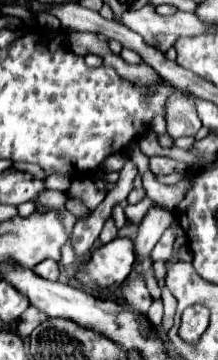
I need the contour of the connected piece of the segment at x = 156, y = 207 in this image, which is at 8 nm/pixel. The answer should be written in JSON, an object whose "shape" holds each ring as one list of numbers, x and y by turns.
{"shape":[[152,204,148,208,144,220,138,226,138,238,134,240,138,254,144,256,144,262,136,268,138,274,142,274,144,270,148,270,152,266,152,262,148,260,148,254,154,248,154,244,160,240,164,230,170,228,170,224,174,224,174,214,168,208,160,206,160,204]]}

